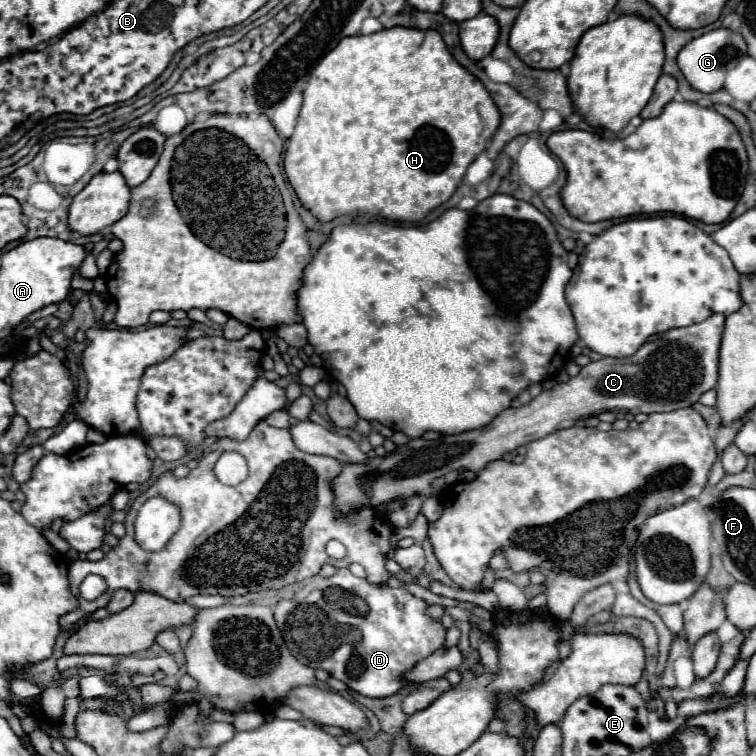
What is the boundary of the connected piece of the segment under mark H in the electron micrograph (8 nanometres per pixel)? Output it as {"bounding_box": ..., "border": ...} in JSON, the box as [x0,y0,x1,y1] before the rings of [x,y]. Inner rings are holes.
{"bounding_box":[283,28,499,222],"border":[[[391,28],[391,30],[381,30],[371,36],[347,36],[341,40],[311,72],[307,80],[307,88],[303,92],[303,108],[299,112],[299,122],[295,126],[293,136],[285,144],[285,158],[283,158],[283,168],[287,174],[289,184],[297,192],[299,202],[319,220],[319,222],[331,222],[339,216],[345,214],[371,214],[371,216],[381,216],[385,220],[393,222],[419,222],[423,220],[431,210],[447,202],[455,188],[461,184],[469,164],[485,150],[487,142],[499,128],[499,110],[491,96],[487,96],[485,86],[469,74],[463,66],[459,66],[449,50],[445,48],[441,36],[433,30],[415,30],[415,28]]]}

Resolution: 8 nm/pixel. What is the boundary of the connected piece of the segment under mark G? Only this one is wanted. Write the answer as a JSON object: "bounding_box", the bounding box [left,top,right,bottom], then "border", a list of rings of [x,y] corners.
{"bounding_box":[677,28,747,94],"border":[[[717,28],[717,30],[705,32],[703,36],[691,40],[679,52],[677,64],[679,64],[679,70],[683,72],[683,76],[687,78],[689,86],[693,90],[699,90],[703,94],[711,94],[711,92],[717,92],[717,90],[723,88],[729,70],[733,66],[737,66],[739,58],[745,56],[745,50],[747,50],[747,46],[745,46],[745,42],[743,42],[739,32],[731,32],[727,28]]]}

